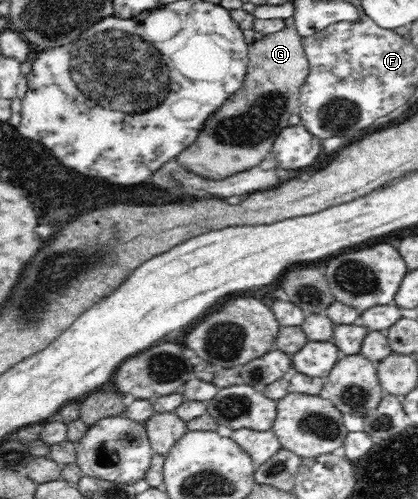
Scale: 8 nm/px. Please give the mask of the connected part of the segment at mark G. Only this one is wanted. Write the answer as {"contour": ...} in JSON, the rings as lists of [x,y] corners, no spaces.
{"contour":[[[291,16],[285,18],[284,21],[285,26],[281,30],[264,35],[261,40],[248,45],[248,70],[241,88],[236,90],[229,100],[225,101],[216,112],[213,112],[205,120],[203,130],[197,134],[193,144],[190,144],[189,148],[185,148],[185,152],[175,156],[174,160],[177,160],[185,170],[197,172],[197,174],[213,178],[213,180],[223,180],[227,176],[233,176],[237,172],[257,166],[271,152],[271,146],[273,146],[277,134],[290,126],[289,117],[299,113],[300,86],[303,86],[306,81],[310,67],[294,18]]]}

